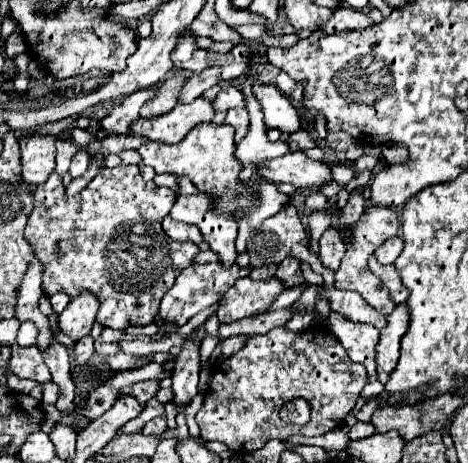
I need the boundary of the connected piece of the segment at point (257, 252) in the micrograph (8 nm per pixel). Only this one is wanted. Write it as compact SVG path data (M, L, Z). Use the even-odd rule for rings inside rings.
M295 207L281 209L277 215L265 219L263 225L257 227L253 231L253 237L247 241L247 253L251 257L251 267L271 265L271 263L273 265L279 265L285 257L295 257L299 261L307 261L314 272L321 273L325 286L334 287L334 272L321 265L321 261L309 251L309 245L307 243L309 243L309 237L307 237L307 231L305 231L299 215L297 215L297 209Z

